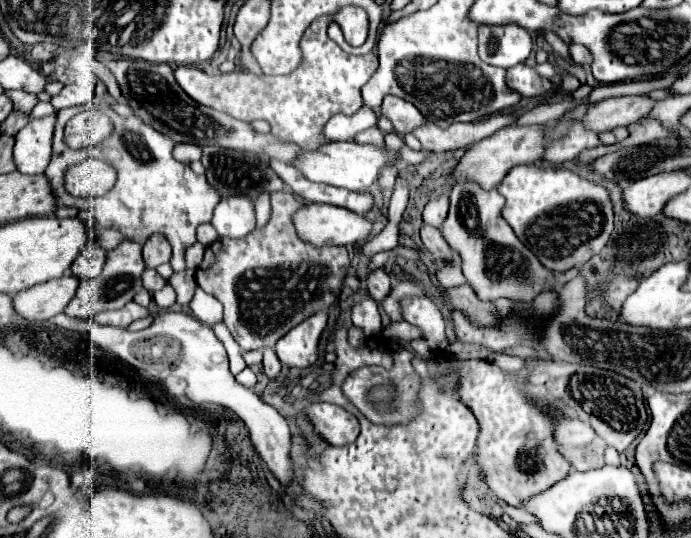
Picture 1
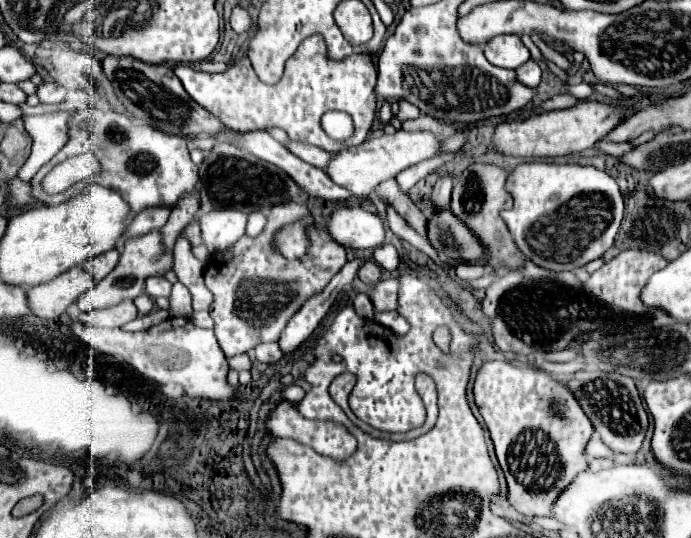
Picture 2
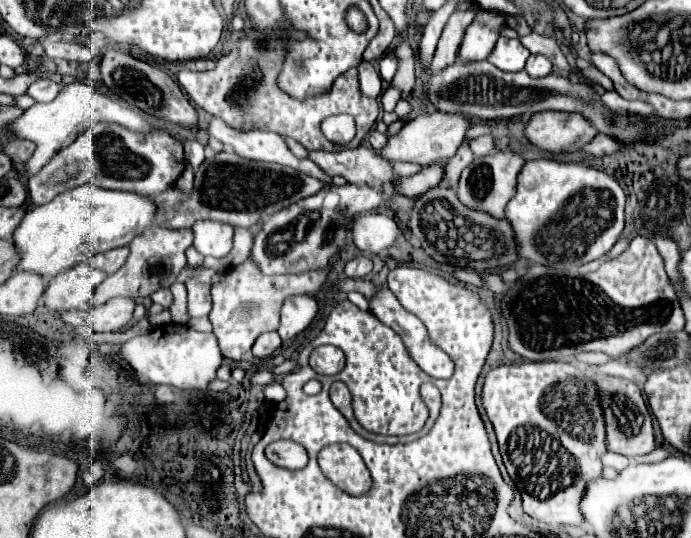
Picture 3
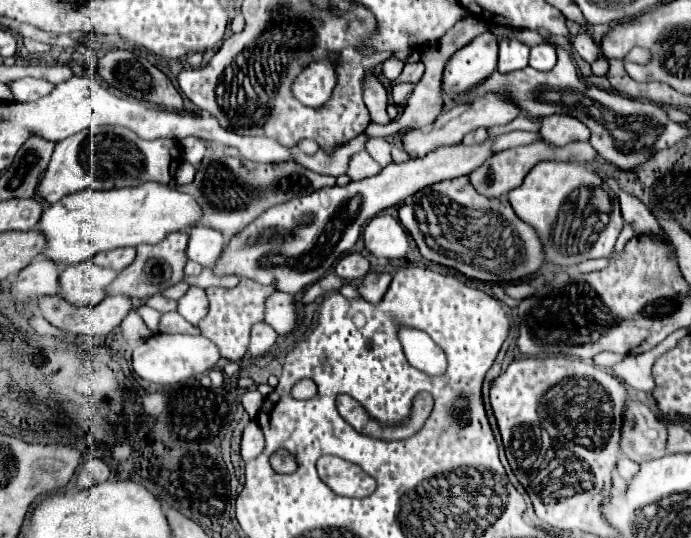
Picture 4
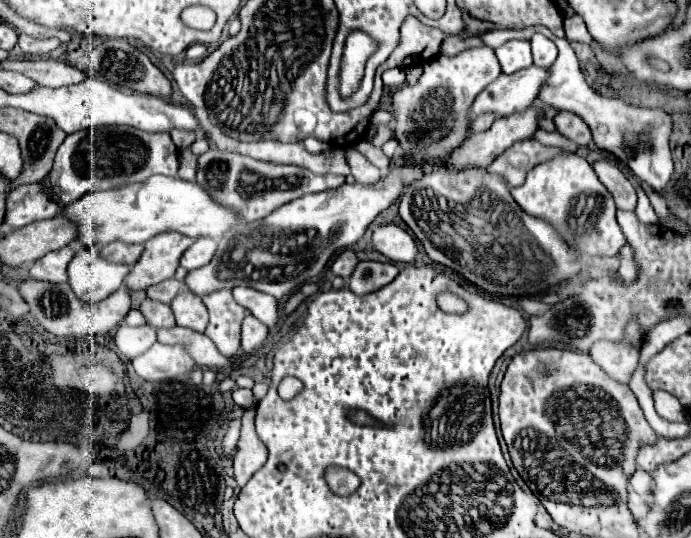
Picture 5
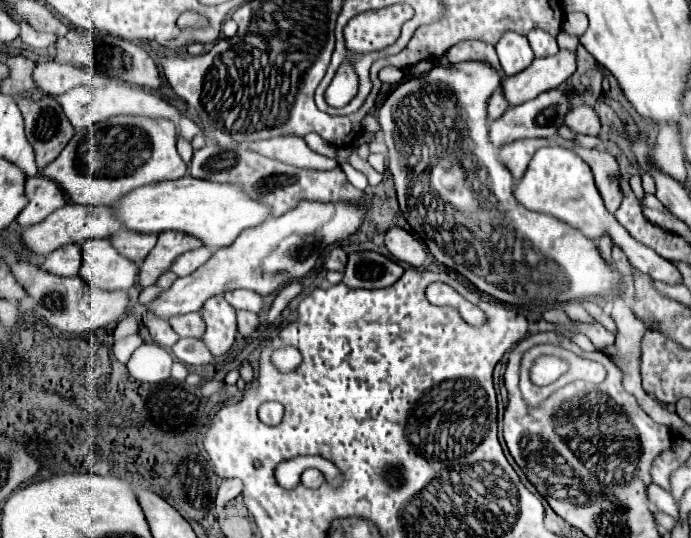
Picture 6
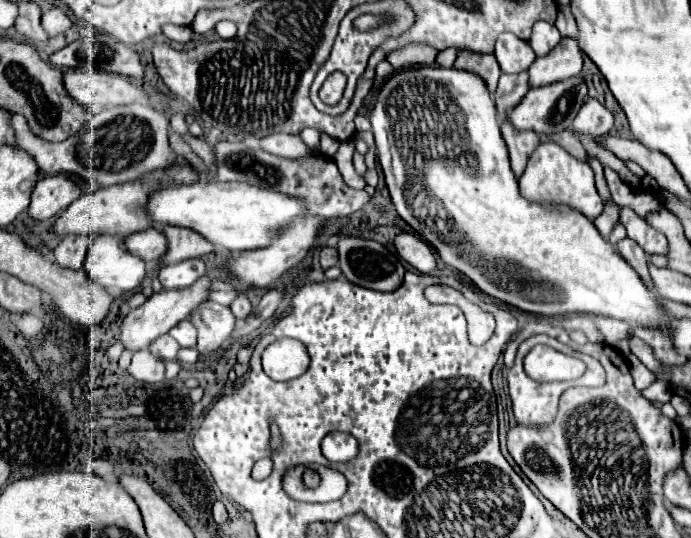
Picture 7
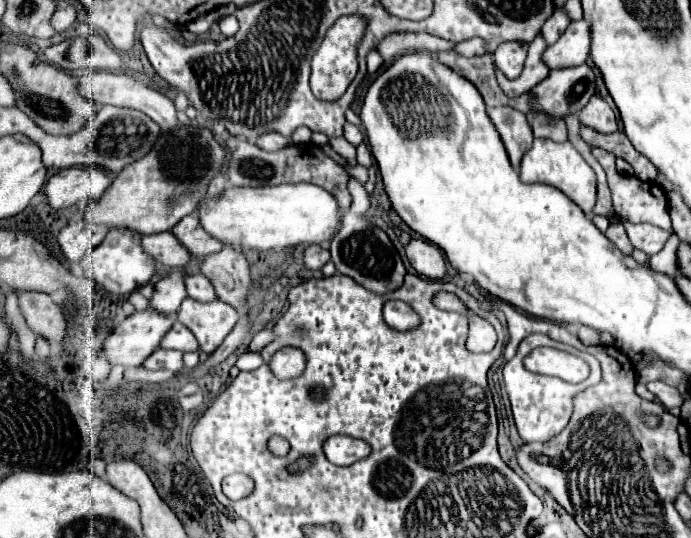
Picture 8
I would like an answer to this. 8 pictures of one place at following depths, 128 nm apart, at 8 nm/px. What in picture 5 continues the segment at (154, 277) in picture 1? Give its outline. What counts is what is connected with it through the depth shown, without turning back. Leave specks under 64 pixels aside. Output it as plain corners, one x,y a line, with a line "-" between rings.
146,298
140,304
140,310
148,318
150,326
154,326
154,328
172,328
176,324
174,322
174,312
172,312
170,304
164,304
164,302
156,302
156,300

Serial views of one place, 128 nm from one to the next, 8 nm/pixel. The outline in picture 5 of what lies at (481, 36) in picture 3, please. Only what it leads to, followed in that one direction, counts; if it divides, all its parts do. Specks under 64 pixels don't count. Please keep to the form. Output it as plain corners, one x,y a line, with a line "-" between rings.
490,46
468,48
468,50
462,50
460,54
456,54
452,58
438,54
432,60
424,62
424,74
420,76
416,88
404,86
392,98
392,114
396,118
396,138
402,144
404,152
410,156
416,156
416,164
420,164
422,160
442,162
444,156
448,156
446,152
452,152
452,148
456,148
456,144
462,144
462,140
468,136
470,106
472,106
474,98
492,80
496,80
496,76
500,76
500,64
498,64
498,58

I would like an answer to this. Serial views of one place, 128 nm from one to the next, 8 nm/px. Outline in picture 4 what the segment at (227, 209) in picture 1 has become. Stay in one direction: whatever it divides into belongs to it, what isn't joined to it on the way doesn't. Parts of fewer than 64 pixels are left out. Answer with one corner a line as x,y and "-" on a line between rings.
194,226
190,230
190,244
188,244
188,258
200,262
202,266
212,266
220,258
226,240
222,232
206,226

